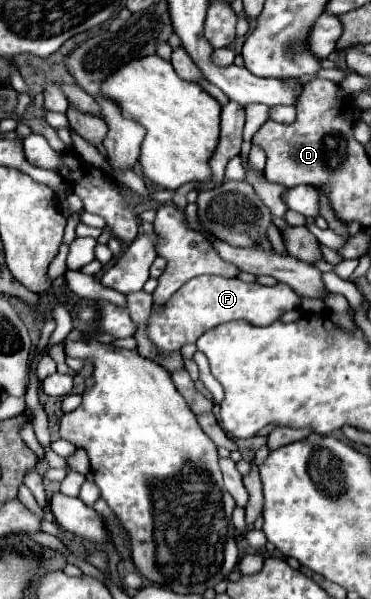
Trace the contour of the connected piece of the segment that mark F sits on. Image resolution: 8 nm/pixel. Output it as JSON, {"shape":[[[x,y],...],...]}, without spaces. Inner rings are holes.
{"shape":[[[200,275],[182,285],[180,293],[172,295],[168,303],[154,307],[144,325],[144,331],[148,339],[156,345],[158,353],[164,355],[180,351],[186,343],[196,343],[196,339],[204,331],[210,331],[220,323],[246,321],[252,325],[270,325],[280,319],[284,311],[290,311],[296,305],[300,305],[300,297],[292,291],[292,287],[284,283],[266,287],[260,283],[244,283],[236,277],[228,279],[216,275]]]}

